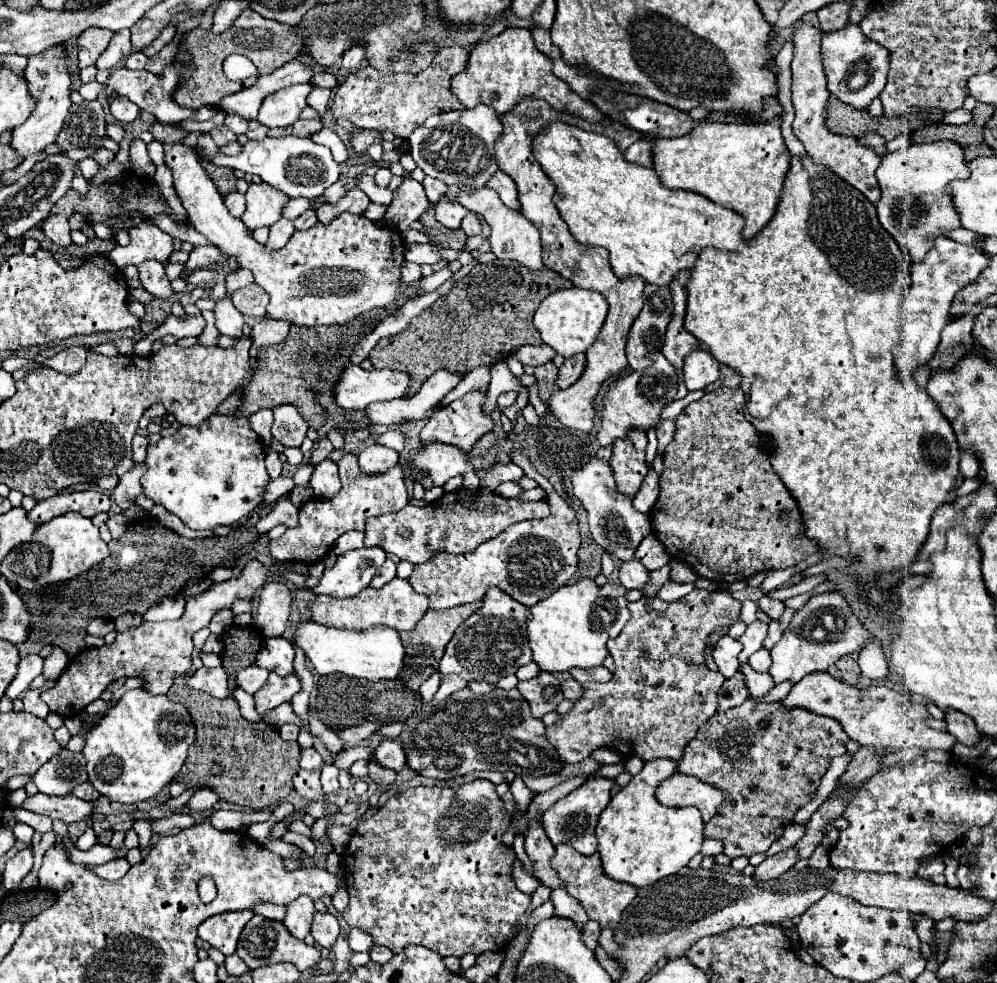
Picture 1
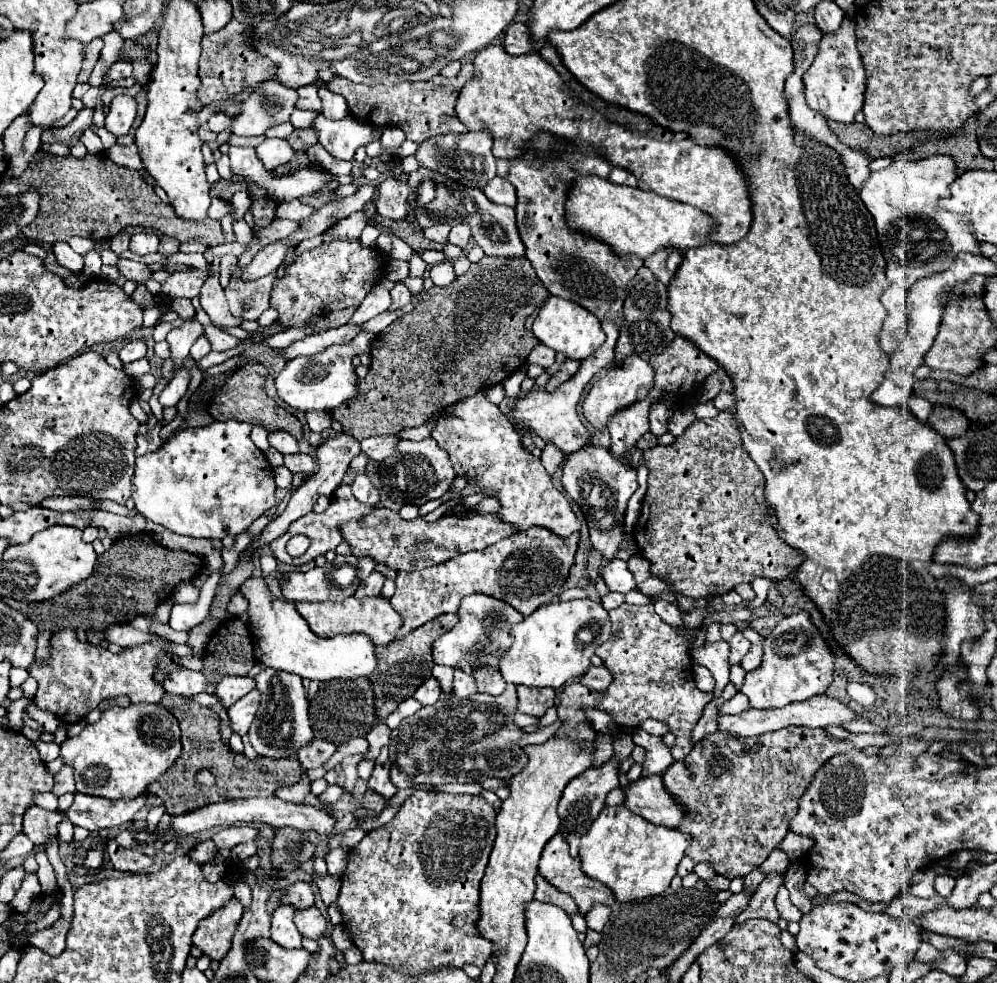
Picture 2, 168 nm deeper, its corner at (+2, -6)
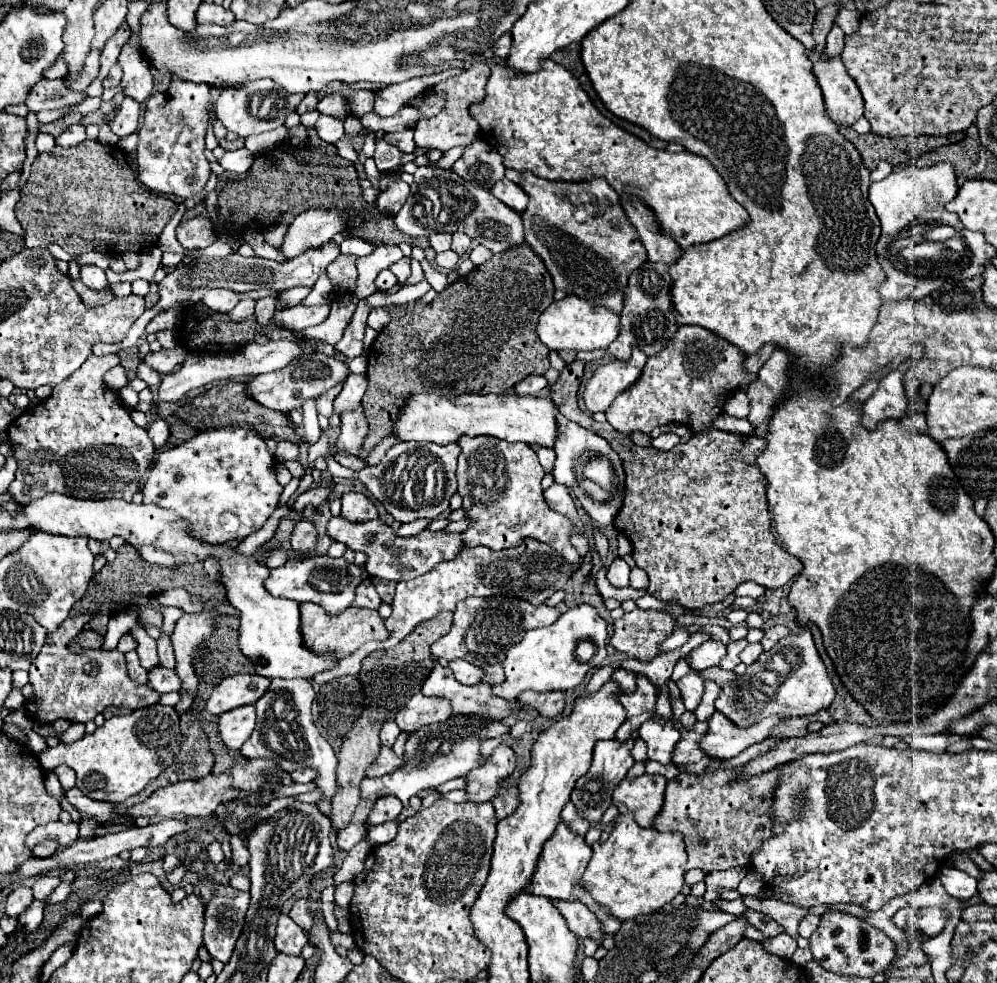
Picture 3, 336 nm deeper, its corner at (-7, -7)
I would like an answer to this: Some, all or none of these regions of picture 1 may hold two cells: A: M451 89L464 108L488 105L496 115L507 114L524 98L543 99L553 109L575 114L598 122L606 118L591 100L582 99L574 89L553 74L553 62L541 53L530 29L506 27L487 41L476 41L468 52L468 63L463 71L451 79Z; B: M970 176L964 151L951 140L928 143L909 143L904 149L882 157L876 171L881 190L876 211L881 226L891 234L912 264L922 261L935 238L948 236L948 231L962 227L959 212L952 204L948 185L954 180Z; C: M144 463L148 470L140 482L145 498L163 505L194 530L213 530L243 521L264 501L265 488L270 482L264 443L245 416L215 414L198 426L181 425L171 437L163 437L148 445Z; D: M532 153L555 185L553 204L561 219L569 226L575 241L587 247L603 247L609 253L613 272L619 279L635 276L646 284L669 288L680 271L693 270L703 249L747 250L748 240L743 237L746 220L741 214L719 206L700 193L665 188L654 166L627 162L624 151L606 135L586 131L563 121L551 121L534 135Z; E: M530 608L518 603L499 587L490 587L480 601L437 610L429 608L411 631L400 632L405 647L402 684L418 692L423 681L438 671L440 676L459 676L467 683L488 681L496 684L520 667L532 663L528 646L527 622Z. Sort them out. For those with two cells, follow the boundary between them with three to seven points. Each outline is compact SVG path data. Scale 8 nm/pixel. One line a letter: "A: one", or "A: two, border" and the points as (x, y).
A: one
B: one
C: one
D: one
E: two, border (482, 599), (480, 607), (454, 631), (439, 659), (438, 670)

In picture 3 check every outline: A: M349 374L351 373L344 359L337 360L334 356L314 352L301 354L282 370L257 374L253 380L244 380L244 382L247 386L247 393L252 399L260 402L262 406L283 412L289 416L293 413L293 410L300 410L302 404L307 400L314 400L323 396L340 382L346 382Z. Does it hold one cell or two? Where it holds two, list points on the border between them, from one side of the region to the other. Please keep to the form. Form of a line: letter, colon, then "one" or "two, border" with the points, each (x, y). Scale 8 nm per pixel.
A: one

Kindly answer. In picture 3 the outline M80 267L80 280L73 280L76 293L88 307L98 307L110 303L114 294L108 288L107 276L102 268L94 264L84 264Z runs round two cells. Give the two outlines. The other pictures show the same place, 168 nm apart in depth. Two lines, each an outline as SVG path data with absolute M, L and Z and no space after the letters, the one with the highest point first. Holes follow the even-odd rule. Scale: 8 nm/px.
M84 264L79 267L80 281L91 290L102 290L110 284L107 282L107 276L102 268L98 268L94 264Z
M79 279L73 280L73 287L83 300L84 305L88 307L98 307L110 303L111 299L115 297L108 287L102 288L102 290L91 290L90 287L85 286Z

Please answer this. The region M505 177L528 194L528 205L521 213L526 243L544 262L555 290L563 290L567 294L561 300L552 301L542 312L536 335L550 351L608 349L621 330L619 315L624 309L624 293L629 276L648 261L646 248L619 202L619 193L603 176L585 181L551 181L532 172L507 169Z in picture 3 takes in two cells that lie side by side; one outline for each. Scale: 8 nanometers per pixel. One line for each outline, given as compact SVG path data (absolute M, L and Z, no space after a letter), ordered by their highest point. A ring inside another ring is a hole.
M511 169L505 171L505 177L529 196L528 205L521 213L526 243L544 262L555 290L563 290L567 295L576 295L590 304L601 305L620 315L624 309L624 293L629 276L647 262L648 257L638 233L622 209L619 193L611 183L603 176L585 181L551 181L535 176L532 172Z
M567 295L561 300L552 301L552 304L542 312L536 326L536 335L550 351L593 351L608 349L610 343L618 338L620 326L620 317L614 312L601 305L590 304L576 295Z

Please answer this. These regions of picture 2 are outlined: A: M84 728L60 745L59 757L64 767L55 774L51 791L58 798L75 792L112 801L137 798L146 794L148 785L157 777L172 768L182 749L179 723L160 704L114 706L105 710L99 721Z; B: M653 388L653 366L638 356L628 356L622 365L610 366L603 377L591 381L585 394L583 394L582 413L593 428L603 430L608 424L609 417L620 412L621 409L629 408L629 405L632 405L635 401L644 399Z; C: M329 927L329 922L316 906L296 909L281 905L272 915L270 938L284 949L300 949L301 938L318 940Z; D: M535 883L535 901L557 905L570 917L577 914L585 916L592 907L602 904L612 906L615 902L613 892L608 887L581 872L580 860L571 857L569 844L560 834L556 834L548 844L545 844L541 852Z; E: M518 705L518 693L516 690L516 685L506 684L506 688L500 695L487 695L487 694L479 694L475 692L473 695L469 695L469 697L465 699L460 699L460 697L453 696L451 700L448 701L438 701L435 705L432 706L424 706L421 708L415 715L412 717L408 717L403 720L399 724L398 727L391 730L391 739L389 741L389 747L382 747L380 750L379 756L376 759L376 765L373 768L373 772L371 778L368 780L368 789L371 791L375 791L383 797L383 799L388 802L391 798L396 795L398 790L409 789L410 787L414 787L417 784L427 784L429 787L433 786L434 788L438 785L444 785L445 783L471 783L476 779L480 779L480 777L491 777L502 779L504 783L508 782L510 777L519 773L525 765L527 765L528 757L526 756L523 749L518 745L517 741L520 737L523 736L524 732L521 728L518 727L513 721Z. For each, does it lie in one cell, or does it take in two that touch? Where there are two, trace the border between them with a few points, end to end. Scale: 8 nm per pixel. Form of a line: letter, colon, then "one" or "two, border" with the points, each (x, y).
A: two, border (64, 765), (68, 765), (73, 771), (76, 791)
B: one
C: two, border (296, 909), (292, 920), (297, 931), (302, 936)
D: two, border (538, 874), (556, 888), (568, 894), (574, 900), (580, 913)
E: two, border (389, 747), (391, 763), (388, 770), (388, 778), (398, 789)

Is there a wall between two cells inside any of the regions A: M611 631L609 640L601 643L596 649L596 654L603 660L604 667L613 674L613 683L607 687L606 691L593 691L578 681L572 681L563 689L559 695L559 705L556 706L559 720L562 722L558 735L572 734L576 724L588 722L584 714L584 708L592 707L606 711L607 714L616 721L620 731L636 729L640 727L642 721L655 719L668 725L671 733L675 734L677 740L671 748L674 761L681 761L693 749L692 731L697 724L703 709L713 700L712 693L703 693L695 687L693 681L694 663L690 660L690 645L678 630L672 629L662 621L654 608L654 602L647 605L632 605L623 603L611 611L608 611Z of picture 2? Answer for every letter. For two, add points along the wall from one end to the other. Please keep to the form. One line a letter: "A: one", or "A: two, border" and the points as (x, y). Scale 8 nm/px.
A: one

